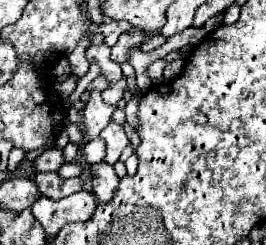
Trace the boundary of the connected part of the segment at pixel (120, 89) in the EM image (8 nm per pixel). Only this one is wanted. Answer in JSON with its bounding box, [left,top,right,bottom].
[102,77,128,105]

